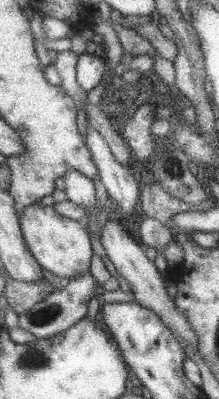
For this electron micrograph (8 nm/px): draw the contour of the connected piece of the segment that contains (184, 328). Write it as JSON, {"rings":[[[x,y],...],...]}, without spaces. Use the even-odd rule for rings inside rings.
{"rings":[[[116,218],[107,219],[99,233],[99,241],[110,263],[112,263],[120,277],[125,279],[130,285],[130,293],[134,296],[136,303],[139,303],[146,309],[150,309],[158,319],[162,320],[162,323],[168,327],[169,331],[176,333],[195,353],[199,354],[200,352],[196,348],[196,345],[198,345],[196,336],[194,336],[189,323],[186,322],[186,318],[176,310],[174,299],[170,300],[164,287],[164,281],[161,278],[162,275],[157,271],[154,262],[146,258],[144,250],[134,242],[134,239],[128,236],[128,233],[124,231],[122,226],[122,224],[118,224]]]}

